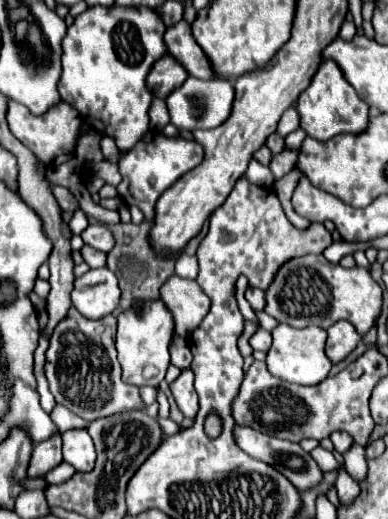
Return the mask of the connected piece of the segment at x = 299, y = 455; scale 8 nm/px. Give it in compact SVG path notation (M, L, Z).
M236 426L234 436L236 436L238 446L240 446L244 452L248 452L250 456L254 456L254 458L258 458L258 460L274 466L274 468L276 468L278 472L282 472L300 492L312 490L312 488L316 488L316 486L322 482L322 470L320 470L320 466L314 462L314 458L312 458L308 452L304 452L304 450L300 448L300 444L288 442L288 440L280 440L280 438L276 438L276 436L260 434L260 432L256 432L256 430L252 430L252 428L244 428L244 426Z

